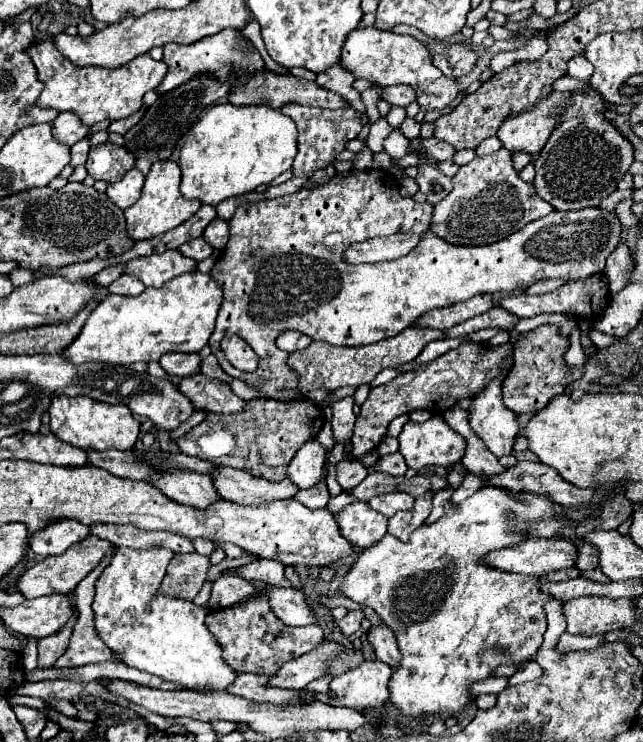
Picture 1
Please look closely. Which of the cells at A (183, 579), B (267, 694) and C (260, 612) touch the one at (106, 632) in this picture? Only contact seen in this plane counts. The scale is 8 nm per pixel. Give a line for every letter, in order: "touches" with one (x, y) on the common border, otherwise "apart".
A: touches (163, 580)
B: touches (230, 683)
C: touches (218, 644)

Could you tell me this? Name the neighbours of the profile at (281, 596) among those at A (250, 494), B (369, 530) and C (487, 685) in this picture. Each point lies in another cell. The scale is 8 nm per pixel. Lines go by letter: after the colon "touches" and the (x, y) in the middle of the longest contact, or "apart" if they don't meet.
A: apart
B: apart
C: apart

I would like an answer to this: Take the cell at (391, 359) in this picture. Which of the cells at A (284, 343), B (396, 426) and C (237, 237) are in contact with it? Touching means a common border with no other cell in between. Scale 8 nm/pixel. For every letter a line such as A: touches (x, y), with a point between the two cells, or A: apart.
A: touches (301, 349)
B: apart
C: touches (361, 345)

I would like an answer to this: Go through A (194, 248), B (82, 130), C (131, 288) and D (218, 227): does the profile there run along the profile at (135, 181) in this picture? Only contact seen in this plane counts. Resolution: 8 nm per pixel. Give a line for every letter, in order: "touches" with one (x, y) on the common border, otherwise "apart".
A: apart
B: apart
C: apart
D: apart

